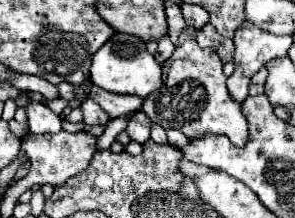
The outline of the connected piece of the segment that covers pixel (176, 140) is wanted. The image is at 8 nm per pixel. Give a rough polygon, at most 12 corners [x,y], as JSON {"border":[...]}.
{"border":[[168,130],[168,142],[182,150],[190,144],[180,130]]}

